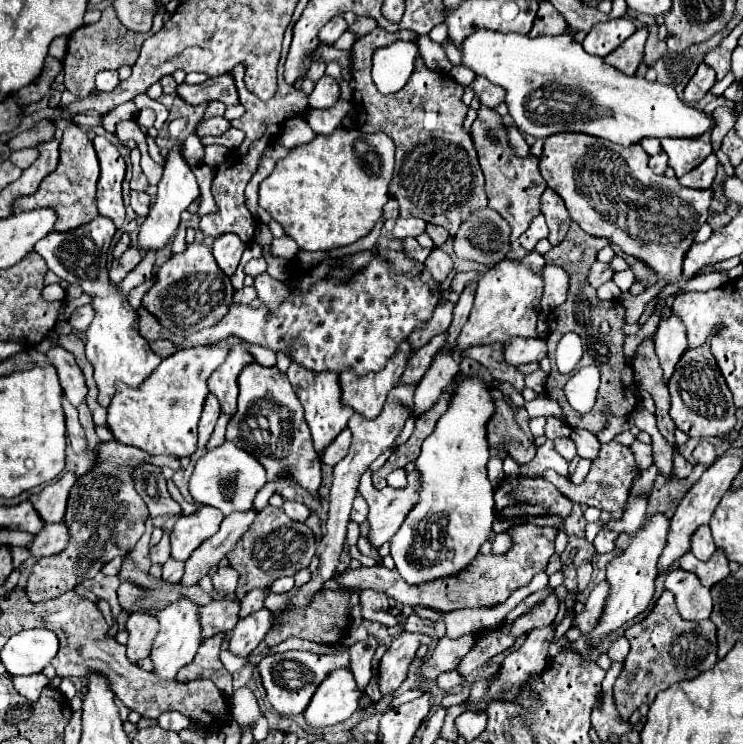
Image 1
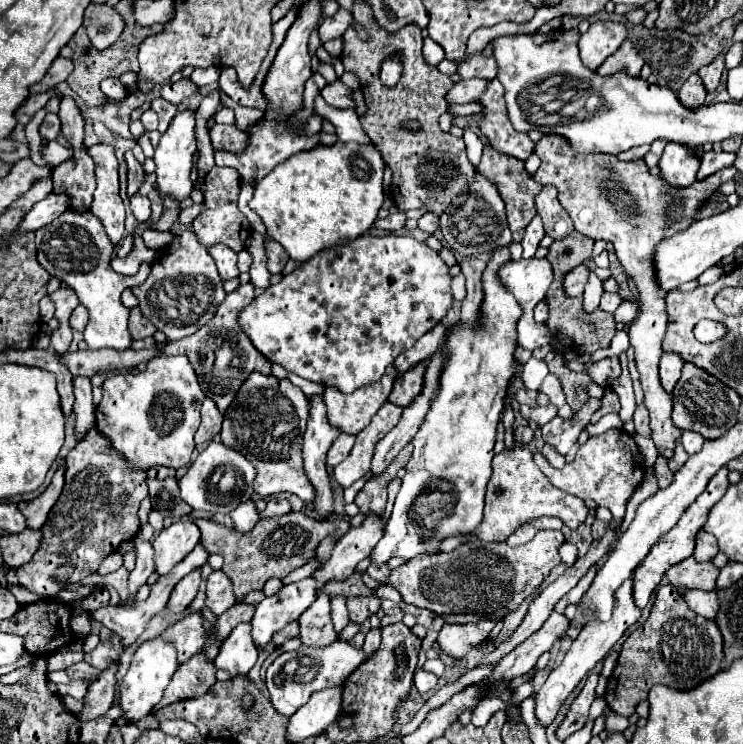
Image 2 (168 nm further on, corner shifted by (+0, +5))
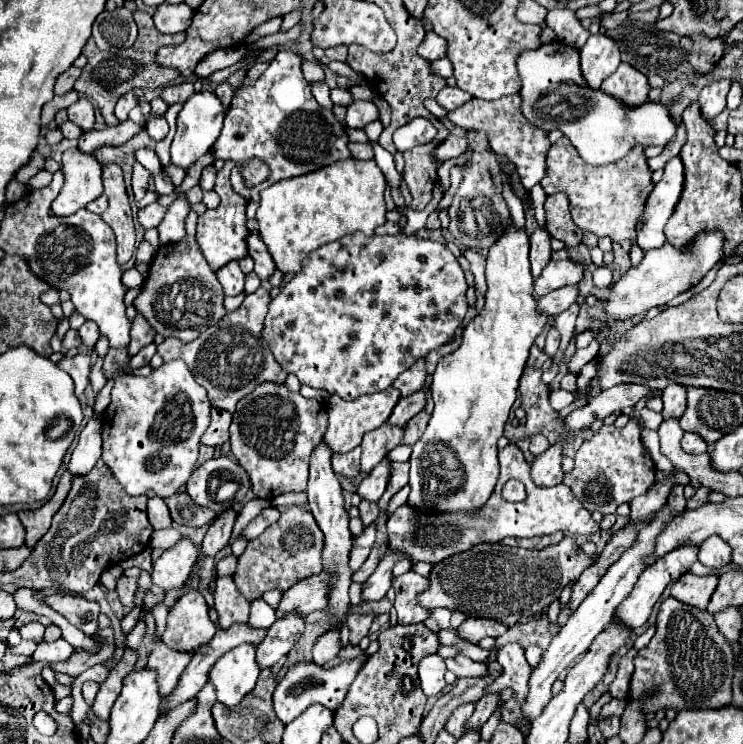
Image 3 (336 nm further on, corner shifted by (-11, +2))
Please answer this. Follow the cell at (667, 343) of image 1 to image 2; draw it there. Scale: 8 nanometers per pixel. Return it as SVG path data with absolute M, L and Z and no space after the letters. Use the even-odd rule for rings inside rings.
M664 353L660 359L660 385L664 387L664 391L672 393L676 381L680 379L680 371L682 371L682 359L676 357L676 353Z

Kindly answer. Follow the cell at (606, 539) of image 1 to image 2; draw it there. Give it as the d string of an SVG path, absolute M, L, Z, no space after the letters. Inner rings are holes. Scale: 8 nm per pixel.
M612 429L602 435L588 437L588 441L580 445L574 461L566 463L562 469L554 469L542 453L536 453L534 461L540 467L540 471L552 481L552 485L584 501L594 501L596 505L608 507L612 511L614 521L618 523L624 519L626 501L644 479L644 459L634 439L622 429Z

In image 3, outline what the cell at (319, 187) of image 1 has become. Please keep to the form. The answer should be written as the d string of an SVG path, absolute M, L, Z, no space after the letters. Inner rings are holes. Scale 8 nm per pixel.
M357 158L341 160L329 164L327 168L319 168L319 172L309 172L307 176L281 180L281 184L273 184L261 192L261 202L257 210L259 234L281 272L299 272L303 258L309 252L317 250L319 246L335 242L353 232L375 234L375 228L387 222L385 218L387 206L383 200L383 192L385 192L385 178L375 160L357 160Z

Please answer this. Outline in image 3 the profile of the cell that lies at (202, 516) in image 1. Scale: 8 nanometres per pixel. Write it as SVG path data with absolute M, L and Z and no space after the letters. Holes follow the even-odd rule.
M183 536L173 548L165 550L155 562L153 562L153 584L161 586L163 590L171 590L177 586L183 586L187 580L193 562L197 560L199 548L189 538Z

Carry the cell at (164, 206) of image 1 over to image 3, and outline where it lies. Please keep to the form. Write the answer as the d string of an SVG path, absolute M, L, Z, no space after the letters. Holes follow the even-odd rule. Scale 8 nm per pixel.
M213 92L193 94L183 104L183 110L177 116L177 132L175 132L175 138L171 144L171 162L183 170L189 170L197 162L197 158L201 158L219 138L225 114L227 114L227 110L221 106L221 102L217 100L217 96Z

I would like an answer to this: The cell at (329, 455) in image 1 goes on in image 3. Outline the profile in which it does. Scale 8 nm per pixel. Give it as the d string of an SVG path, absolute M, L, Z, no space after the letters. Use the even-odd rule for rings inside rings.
M353 448L351 452L343 452L343 454L335 454L333 456L333 470L335 474L343 474L343 476L357 476L359 474L359 458L361 458L361 448Z

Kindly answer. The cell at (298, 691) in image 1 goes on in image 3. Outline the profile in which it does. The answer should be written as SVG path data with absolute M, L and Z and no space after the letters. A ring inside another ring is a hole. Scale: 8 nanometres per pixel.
M359 654L353 660L345 660L339 666L333 666L333 668L323 668L323 666L311 662L311 660L303 660L303 662L293 664L275 688L275 694L273 694L275 714L279 716L279 720L283 724L289 724L291 720L295 720L303 710L307 710L315 702L319 702L319 704L323 704L331 710L337 710L341 706L341 702L345 700L349 684L355 680L363 662L367 662L365 654Z

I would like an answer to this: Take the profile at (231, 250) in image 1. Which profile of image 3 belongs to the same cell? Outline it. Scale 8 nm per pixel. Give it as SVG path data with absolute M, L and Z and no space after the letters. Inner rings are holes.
M233 260L231 264L225 264L219 272L217 278L225 290L227 296L235 296L239 292L243 292L243 282L245 282L245 274L239 268L239 262Z

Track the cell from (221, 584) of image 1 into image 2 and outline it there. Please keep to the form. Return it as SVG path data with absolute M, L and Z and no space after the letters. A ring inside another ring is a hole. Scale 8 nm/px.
M214 571L208 577L208 587L206 587L206 607L214 613L220 615L228 611L234 605L234 593L232 593L232 583L228 577L224 577L222 571Z

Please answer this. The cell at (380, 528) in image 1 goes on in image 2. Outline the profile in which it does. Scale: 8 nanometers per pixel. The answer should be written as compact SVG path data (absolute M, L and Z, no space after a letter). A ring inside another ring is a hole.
M368 513L364 523L350 529L334 547L330 559L312 575L316 581L316 591L320 591L330 581L344 581L354 573L354 567L370 557L372 549L384 535L382 517L378 513Z

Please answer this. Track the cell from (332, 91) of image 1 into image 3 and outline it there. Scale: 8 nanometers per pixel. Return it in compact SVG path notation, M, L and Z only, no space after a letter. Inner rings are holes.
M353 100L347 106L347 126L349 128L363 128L367 122L373 122L379 118L377 106L367 100Z

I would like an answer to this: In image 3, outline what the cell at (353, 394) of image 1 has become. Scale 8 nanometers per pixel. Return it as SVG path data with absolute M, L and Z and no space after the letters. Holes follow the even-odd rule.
M387 388L385 392L377 392L371 396L359 396L357 400L343 400L341 396L331 396L327 402L327 412L329 412L329 426L323 436L323 442L333 450L333 452L349 452L355 446L361 444L363 436L375 428L379 428L387 418L391 416L397 400L399 400L399 390L397 388Z

